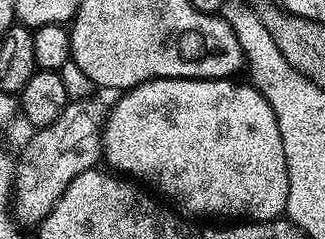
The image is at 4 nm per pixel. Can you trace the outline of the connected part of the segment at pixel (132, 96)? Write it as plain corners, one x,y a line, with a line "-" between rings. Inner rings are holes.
158,77
156,81
144,81
142,85
136,85
133,89
124,90
118,96
121,98
114,103
113,110
109,113
109,118
104,118
103,121
101,152
103,154
103,161
106,161
110,165
106,166
110,170
124,175
126,178
136,179
138,182
150,181
151,184
158,185
162,193
160,196
170,206
176,207
182,214
192,215
197,219
205,219
201,217
229,217
225,219
240,219
245,223
278,220
285,213
287,195
289,194
287,159
283,155
283,139
279,135
279,123
275,119
275,111
271,111
267,99
259,90
254,89
252,84
249,83
244,83
245,85
232,85
233,83
229,79
203,81
200,79

